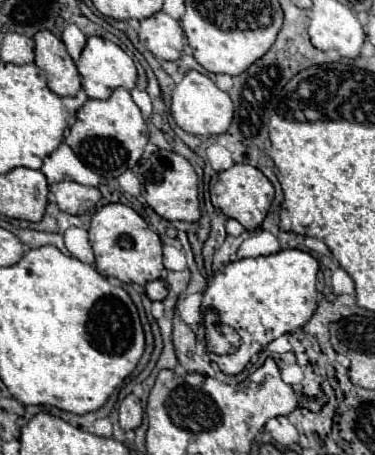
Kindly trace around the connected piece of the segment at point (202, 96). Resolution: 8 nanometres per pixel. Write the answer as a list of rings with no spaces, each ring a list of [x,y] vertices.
[[[191,70],[185,74],[185,78],[173,90],[171,114],[177,122],[177,126],[183,128],[185,132],[209,138],[209,136],[219,136],[229,128],[229,124],[233,120],[233,102],[229,98],[229,94],[219,90],[209,76],[197,72],[197,70]]]

